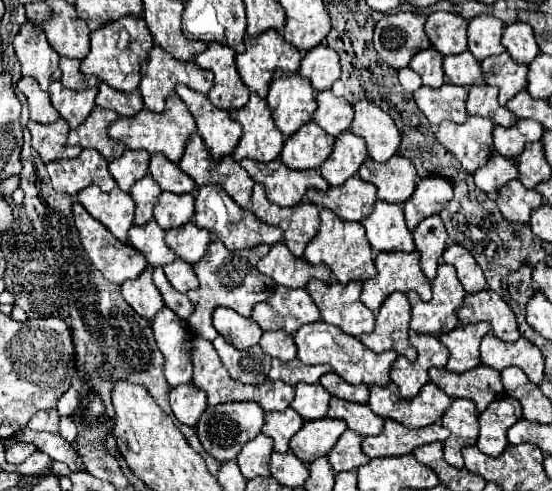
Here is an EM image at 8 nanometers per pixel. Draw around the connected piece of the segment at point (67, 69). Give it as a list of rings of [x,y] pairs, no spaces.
[[[61,58],[59,60],[59,68],[63,72],[61,76],[61,84],[69,90],[85,90],[85,88],[93,87],[99,84],[96,76],[83,76],[79,70],[79,60],[71,60],[71,58]]]

